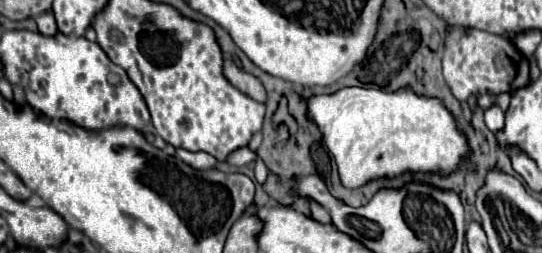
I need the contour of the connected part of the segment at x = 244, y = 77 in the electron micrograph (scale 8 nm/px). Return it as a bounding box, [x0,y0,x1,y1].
[224,57,268,103]

